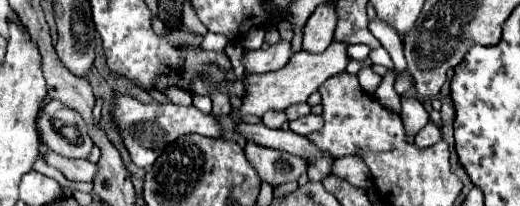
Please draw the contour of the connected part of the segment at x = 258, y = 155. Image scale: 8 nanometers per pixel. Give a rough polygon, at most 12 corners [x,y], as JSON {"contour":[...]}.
{"contour":[[244,147],[246,159],[272,187],[296,181],[306,163],[300,157],[262,147]]}

